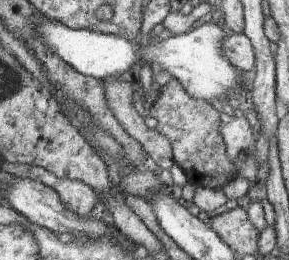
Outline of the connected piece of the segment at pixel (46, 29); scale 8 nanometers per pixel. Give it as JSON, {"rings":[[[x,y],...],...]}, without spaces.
{"rings":[[[207,19],[196,23],[180,35],[163,35],[157,38],[143,38],[130,41],[125,37],[97,32],[89,29],[72,28],[55,20],[43,20],[35,32],[59,57],[68,62],[81,74],[104,79],[120,76],[135,63],[150,65],[157,62],[163,70],[175,77],[194,98],[210,103],[221,96],[229,96],[241,87],[241,70],[233,66],[224,54],[224,38],[227,36],[219,24]]]}

